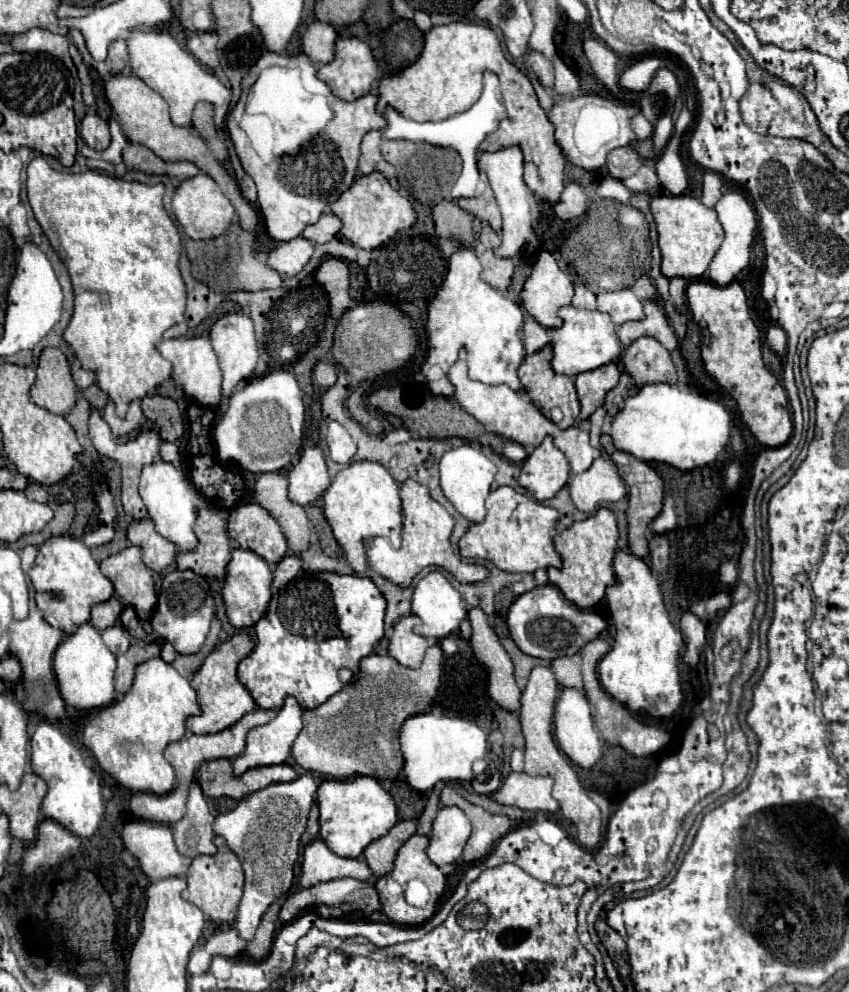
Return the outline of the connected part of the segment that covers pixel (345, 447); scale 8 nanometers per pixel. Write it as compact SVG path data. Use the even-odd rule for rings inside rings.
M328 422L326 442L328 442L330 458L338 464L348 464L356 454L356 442L352 440L350 432L338 422Z

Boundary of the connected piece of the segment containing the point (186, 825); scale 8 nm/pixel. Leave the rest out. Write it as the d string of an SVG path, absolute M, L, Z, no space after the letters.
M194 780L190 784L190 796L186 814L180 822L174 824L174 840L184 856L198 856L198 854L216 854L216 846L212 842L214 816L210 814L208 802L202 794L200 784Z

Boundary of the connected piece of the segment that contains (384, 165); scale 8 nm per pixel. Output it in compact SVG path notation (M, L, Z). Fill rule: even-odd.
M370 130L362 138L362 156L360 156L358 170L360 170L360 174L370 174L370 172L378 170L396 186L394 168L388 162L384 162L382 154L380 154L380 142L382 142L382 132L380 130Z

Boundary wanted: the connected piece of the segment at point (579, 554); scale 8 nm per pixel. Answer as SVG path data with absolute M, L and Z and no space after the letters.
M600 508L594 516L574 522L562 534L554 536L554 548L562 558L562 569L547 569L550 584L556 584L568 600L572 600L578 608L592 608L604 598L606 586L616 582L612 570L612 558L616 554L616 518L608 508Z

